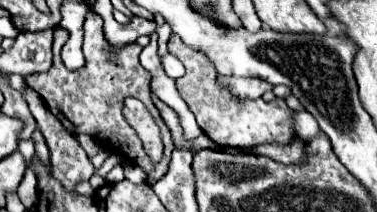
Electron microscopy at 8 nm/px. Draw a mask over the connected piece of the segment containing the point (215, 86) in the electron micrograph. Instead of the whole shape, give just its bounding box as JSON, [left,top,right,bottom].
[169,35,295,149]

